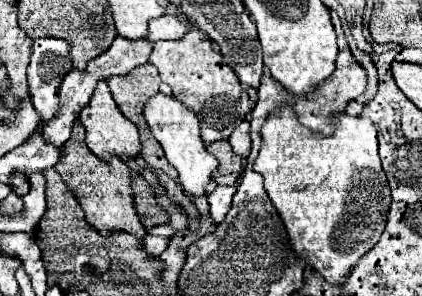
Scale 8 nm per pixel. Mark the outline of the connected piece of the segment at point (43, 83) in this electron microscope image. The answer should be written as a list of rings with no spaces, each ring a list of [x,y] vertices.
[[[40,37],[32,41],[32,55],[28,65],[28,87],[36,111],[44,123],[52,119],[58,109],[60,81],[72,71],[70,45],[64,39]]]

